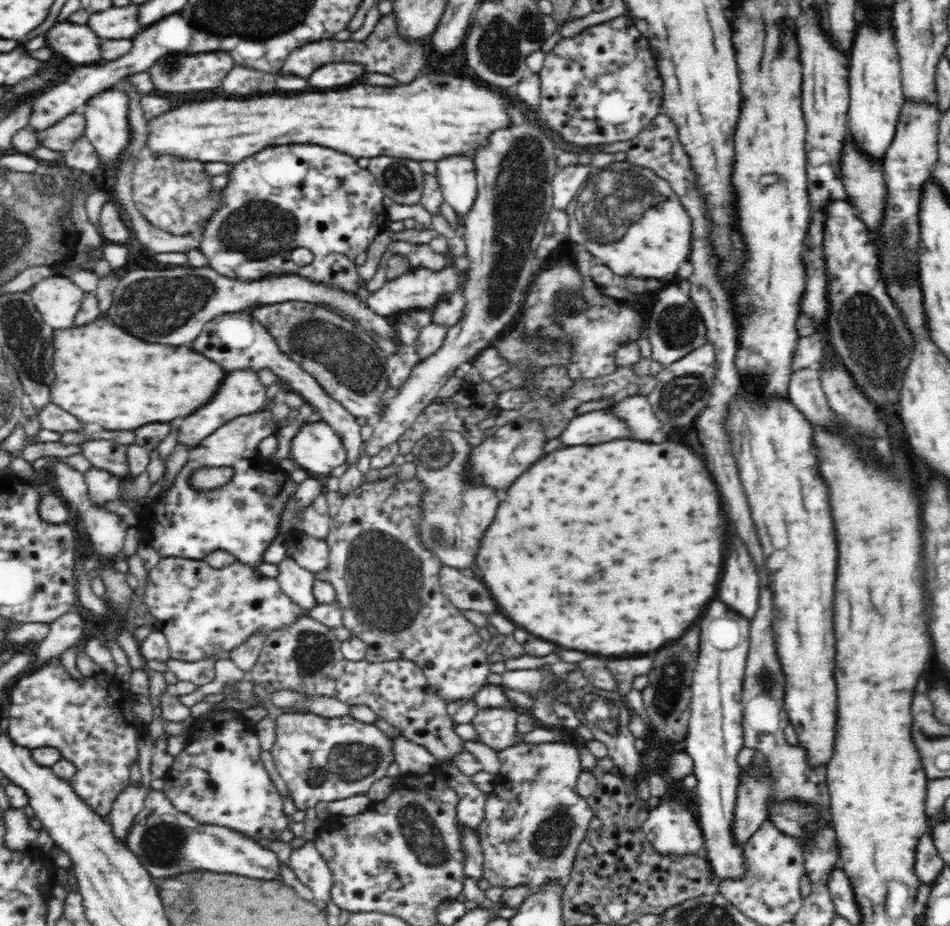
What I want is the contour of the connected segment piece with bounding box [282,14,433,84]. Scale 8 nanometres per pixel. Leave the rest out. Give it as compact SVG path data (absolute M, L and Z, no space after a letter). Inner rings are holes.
M395 14L385 15L374 27L374 32L364 40L364 42L336 42L336 39L326 38L322 42L308 42L294 50L284 66L282 74L294 74L302 78L310 78L310 74L320 68L320 64L330 63L360 63L360 66L366 69L366 72L379 72L394 77L396 81L402 84L409 84L418 76L418 72L424 70L428 56L432 54L428 45L428 40L407 40L398 29L398 21L395 20Z

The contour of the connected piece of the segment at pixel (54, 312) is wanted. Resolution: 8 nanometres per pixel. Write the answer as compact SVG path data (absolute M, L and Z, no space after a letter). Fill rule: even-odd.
M65 276L40 279L28 292L44 322L55 330L72 326L85 294Z

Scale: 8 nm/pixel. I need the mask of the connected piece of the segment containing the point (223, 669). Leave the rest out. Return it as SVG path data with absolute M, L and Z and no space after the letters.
M216 658L214 671L216 672L216 678L212 682L195 687L192 694L179 696L179 700L184 706L191 708L208 695L224 693L226 685L231 685L248 678L247 674L243 670L240 670L230 658Z

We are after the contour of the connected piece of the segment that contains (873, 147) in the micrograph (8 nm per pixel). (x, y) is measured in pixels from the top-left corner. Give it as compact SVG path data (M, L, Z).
M860 22L858 32L853 33L849 50L849 132L868 157L884 160L889 145L896 134L902 105L905 104L899 52L895 47L895 34L886 22L882 28L874 28Z

